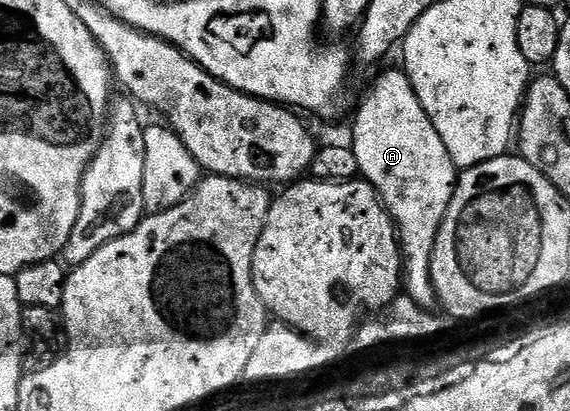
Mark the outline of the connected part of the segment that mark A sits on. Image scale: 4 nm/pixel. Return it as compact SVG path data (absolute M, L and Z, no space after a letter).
M404 69L385 70L373 82L373 87L365 94L357 115L353 118L353 139L351 145L355 160L359 160L360 177L371 183L381 198L381 205L397 227L397 241L401 247L403 259L403 286L407 294L424 308L437 302L436 290L430 276L431 256L439 228L445 219L447 208L451 204L453 187L457 185L459 168L447 152L447 144L433 127L433 122L419 104L411 80Z

